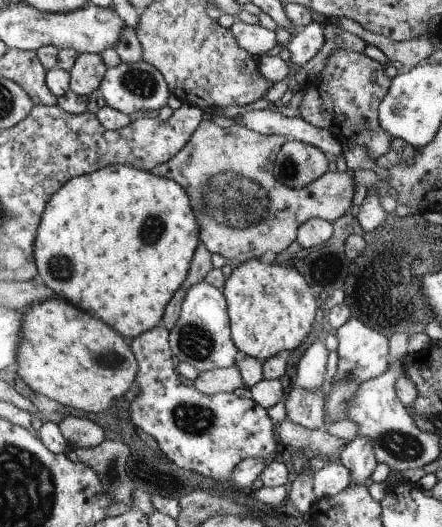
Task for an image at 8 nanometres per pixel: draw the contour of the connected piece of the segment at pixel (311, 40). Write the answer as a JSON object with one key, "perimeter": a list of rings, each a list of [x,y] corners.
{"perimeter":[[[311,21],[307,26],[299,29],[299,32],[290,38],[288,45],[290,58],[288,64],[293,64],[298,71],[321,50],[324,44],[323,24]]]}

